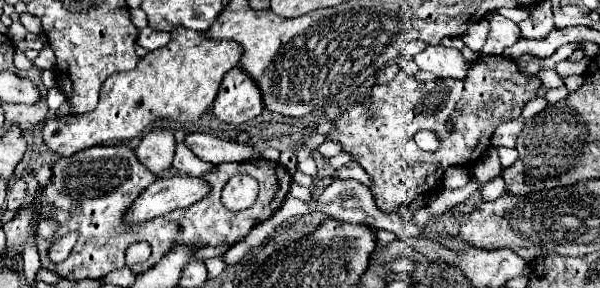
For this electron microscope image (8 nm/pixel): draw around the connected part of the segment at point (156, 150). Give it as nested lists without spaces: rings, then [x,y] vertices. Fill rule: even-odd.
[[[157,127],[141,139],[141,143],[137,145],[135,151],[137,151],[139,161],[149,171],[153,171],[155,175],[161,175],[173,163],[173,149],[175,149],[173,131]]]

